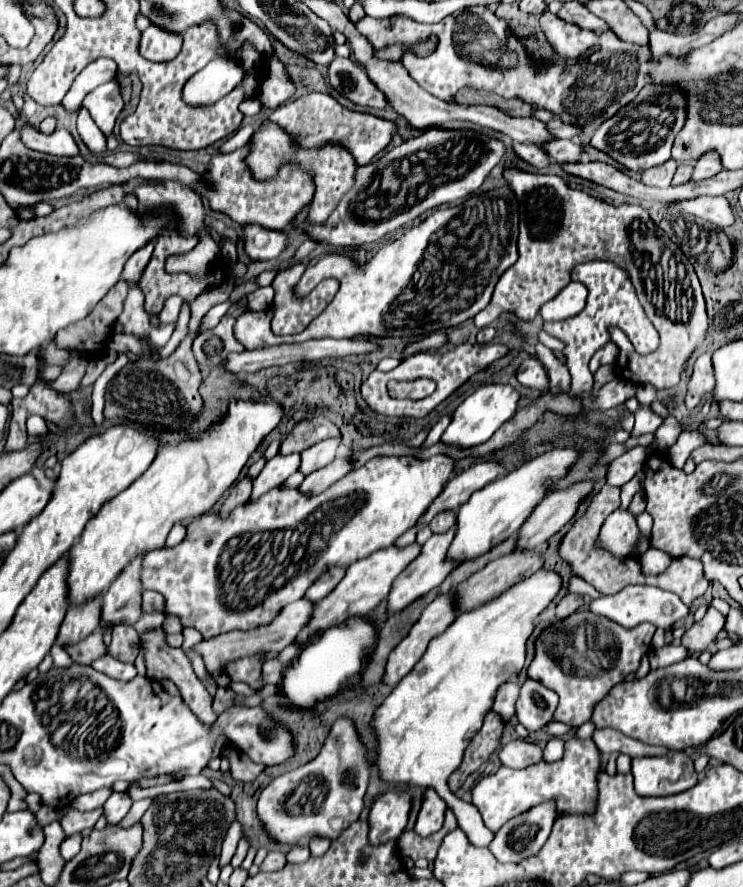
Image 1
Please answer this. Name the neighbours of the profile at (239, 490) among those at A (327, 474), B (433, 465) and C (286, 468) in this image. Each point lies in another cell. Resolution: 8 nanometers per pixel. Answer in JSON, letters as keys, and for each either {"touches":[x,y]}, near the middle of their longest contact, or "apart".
{"A":"apart","B":{"touches":[231,511]},"C":{"touches":[251,489]}}

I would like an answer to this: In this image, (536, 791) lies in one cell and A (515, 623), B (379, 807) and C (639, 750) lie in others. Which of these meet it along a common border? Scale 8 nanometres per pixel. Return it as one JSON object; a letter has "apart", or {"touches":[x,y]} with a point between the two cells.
{"A":{"touches":[481,817]},"B":"apart","C":{"touches":[597,745]}}

